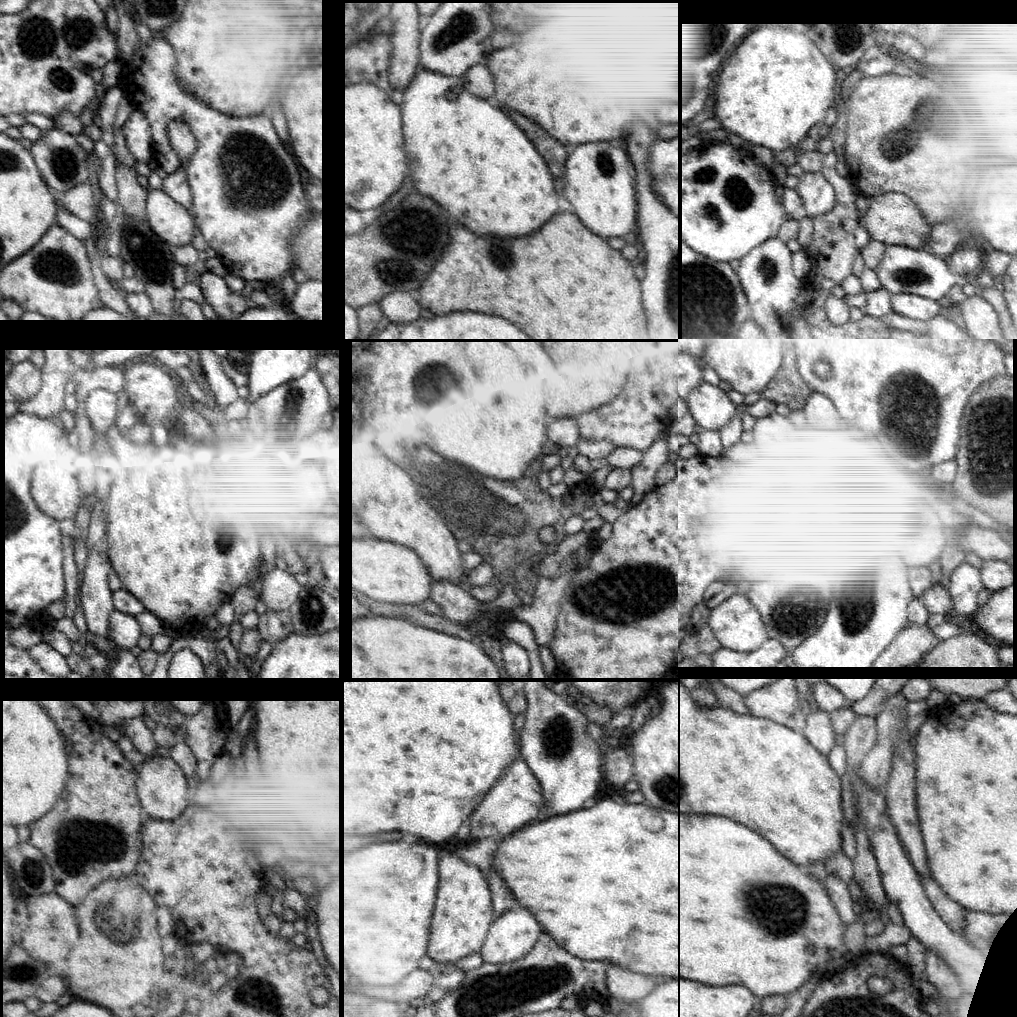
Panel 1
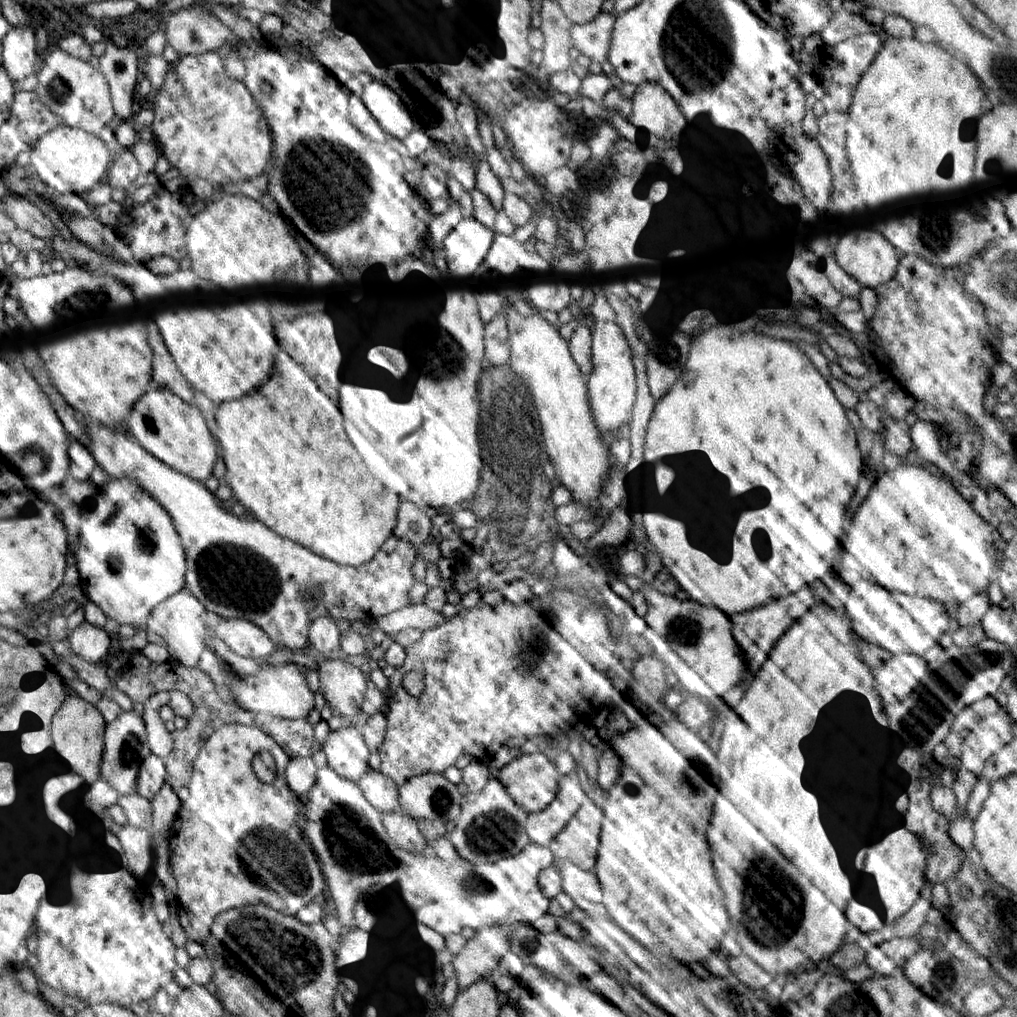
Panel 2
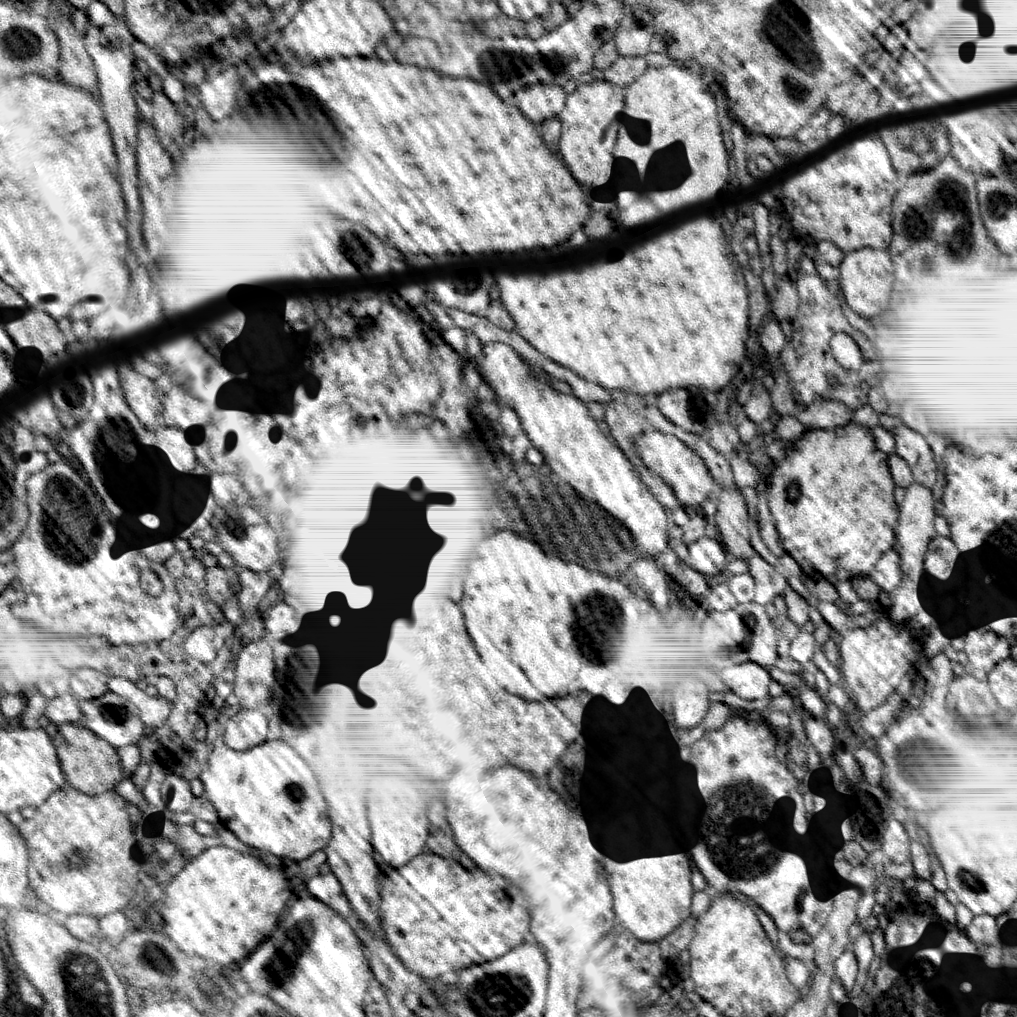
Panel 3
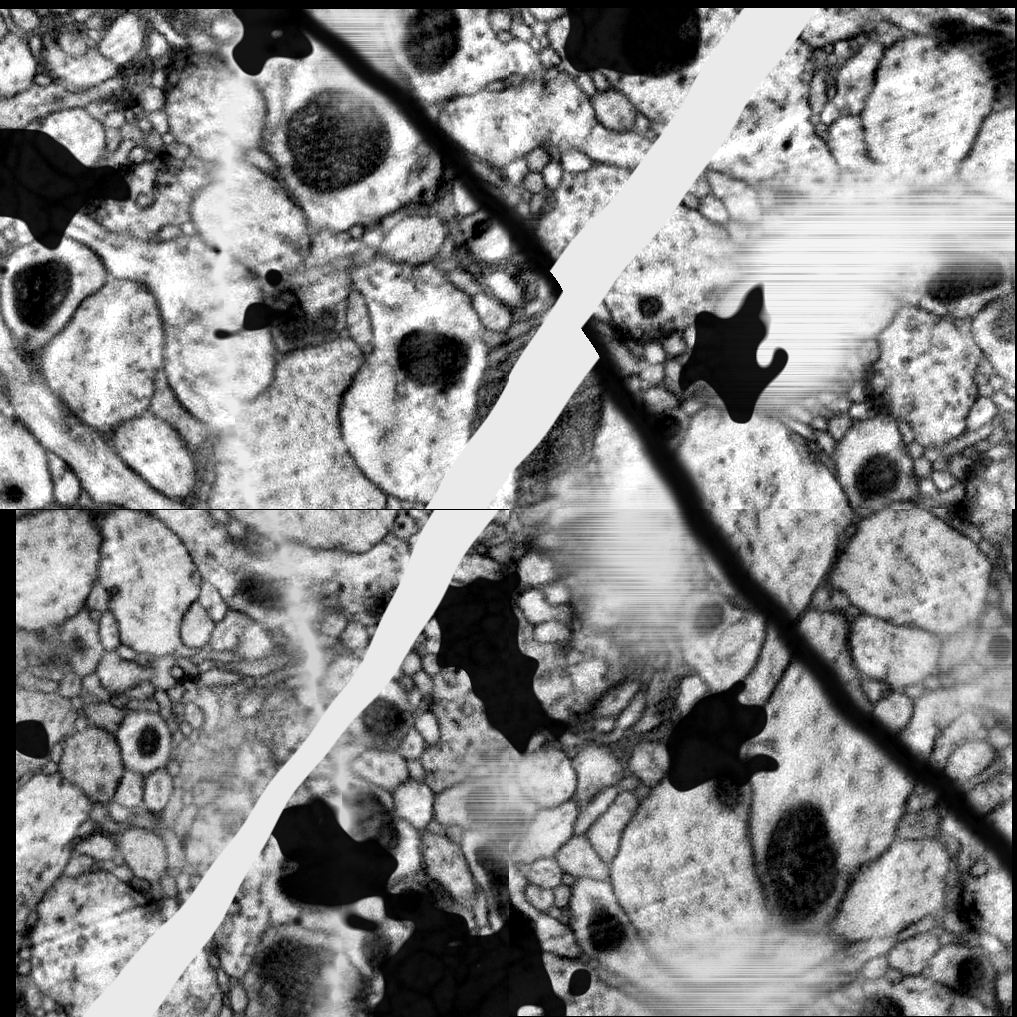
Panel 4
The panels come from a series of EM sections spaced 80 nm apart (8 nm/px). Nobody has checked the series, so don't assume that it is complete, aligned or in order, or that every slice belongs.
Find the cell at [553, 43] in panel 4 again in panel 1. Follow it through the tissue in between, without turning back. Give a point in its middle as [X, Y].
[48, 403]

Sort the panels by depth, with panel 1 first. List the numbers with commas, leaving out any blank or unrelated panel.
1, 2, 3, 4

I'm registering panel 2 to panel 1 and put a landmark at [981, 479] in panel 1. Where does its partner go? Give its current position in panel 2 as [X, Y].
[304, 951]

